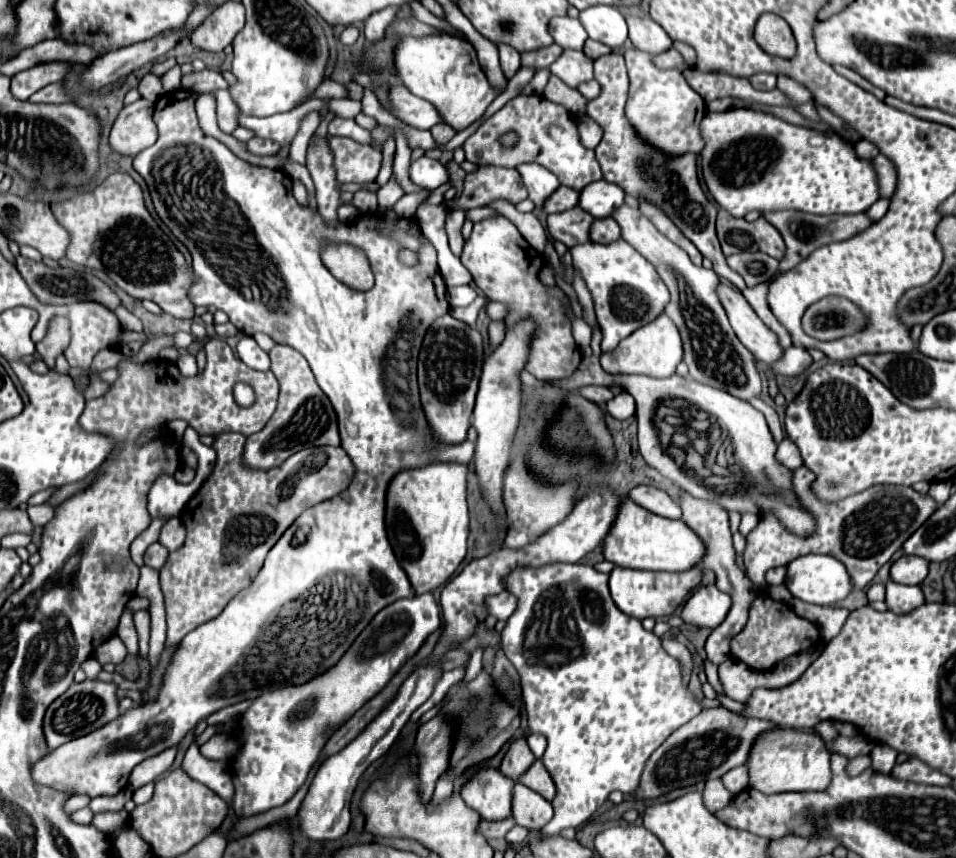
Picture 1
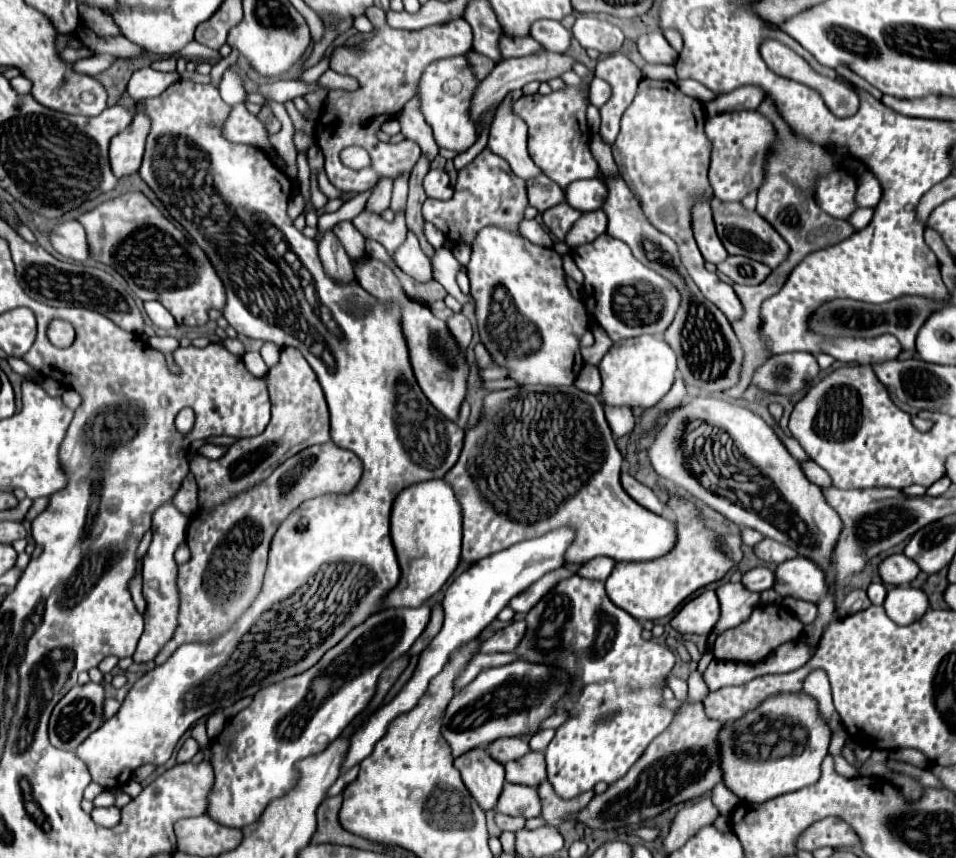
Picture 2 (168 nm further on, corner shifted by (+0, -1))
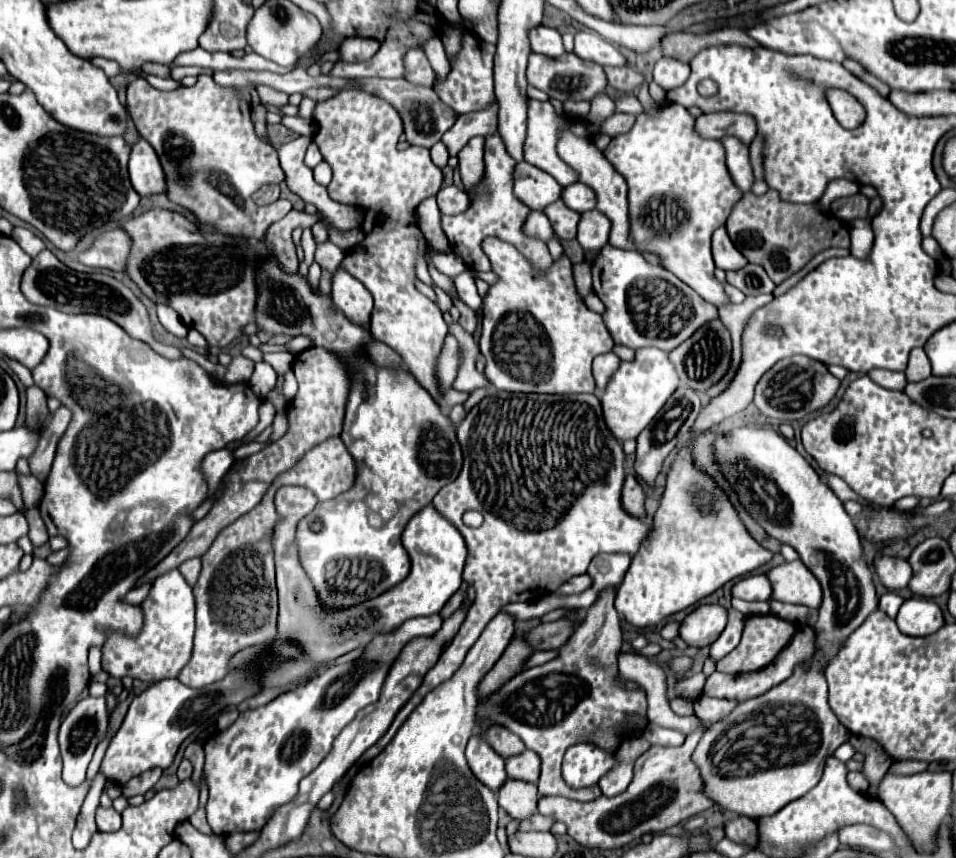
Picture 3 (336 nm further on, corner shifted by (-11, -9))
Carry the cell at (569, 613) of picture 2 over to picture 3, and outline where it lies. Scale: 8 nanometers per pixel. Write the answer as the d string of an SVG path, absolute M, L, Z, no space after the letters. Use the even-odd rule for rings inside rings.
M576 744L568 748L564 756L562 776L572 788L594 786L614 766L614 762L614 754L608 754L594 744Z

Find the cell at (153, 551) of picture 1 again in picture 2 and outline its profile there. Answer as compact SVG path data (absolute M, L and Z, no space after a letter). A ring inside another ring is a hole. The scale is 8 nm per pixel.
M171 502L163 504L169 506L167 512L157 510L153 516L153 540L151 546L143 558L143 598L147 600L147 612L145 612L145 632L137 644L135 662L149 662L157 656L157 652L163 648L165 640L171 640L173 628L177 628L177 564L173 558L173 552L181 542L185 542L185 532L189 518L183 516ZM183 520L183 522L175 522Z

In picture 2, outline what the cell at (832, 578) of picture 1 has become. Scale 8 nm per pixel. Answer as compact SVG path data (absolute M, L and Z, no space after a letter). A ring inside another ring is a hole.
M803 556L781 564L781 568L775 570L775 576L777 580L773 590L781 596L819 602L829 590L829 582L819 564Z

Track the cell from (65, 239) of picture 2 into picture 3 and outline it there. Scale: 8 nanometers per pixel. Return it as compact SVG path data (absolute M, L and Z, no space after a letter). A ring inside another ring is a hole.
M124 228L108 230L86 252L80 254L80 262L92 268L108 268L114 272L124 272L130 248L132 240Z

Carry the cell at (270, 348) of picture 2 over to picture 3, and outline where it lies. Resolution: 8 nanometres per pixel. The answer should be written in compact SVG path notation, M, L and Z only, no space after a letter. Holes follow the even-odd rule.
M290 370L290 372L286 372L286 382L284 382L284 398L286 398L286 402L290 402L292 396L296 396L296 390L298 390L296 378L294 378L292 370Z

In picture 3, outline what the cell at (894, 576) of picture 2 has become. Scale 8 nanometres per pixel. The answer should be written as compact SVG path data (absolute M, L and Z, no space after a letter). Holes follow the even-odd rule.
M880 556L874 560L874 570L880 576L882 584L890 590L898 590L898 588L906 588L912 570L910 564L902 558L894 558L894 556Z

